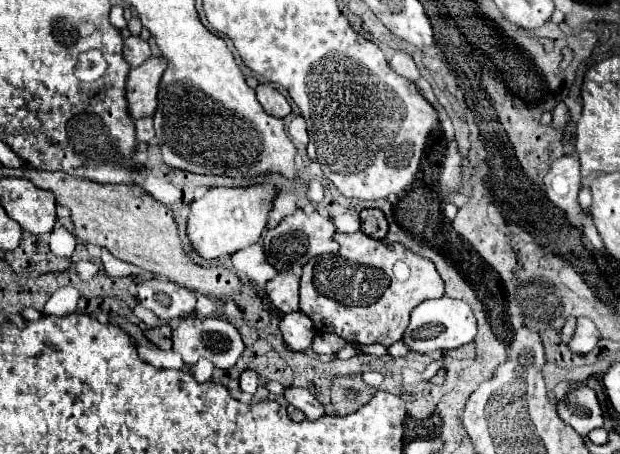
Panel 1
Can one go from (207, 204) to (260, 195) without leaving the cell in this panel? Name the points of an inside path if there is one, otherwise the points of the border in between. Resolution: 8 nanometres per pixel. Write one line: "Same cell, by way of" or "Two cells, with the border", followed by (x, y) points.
Same cell, by way of (233, 201)

